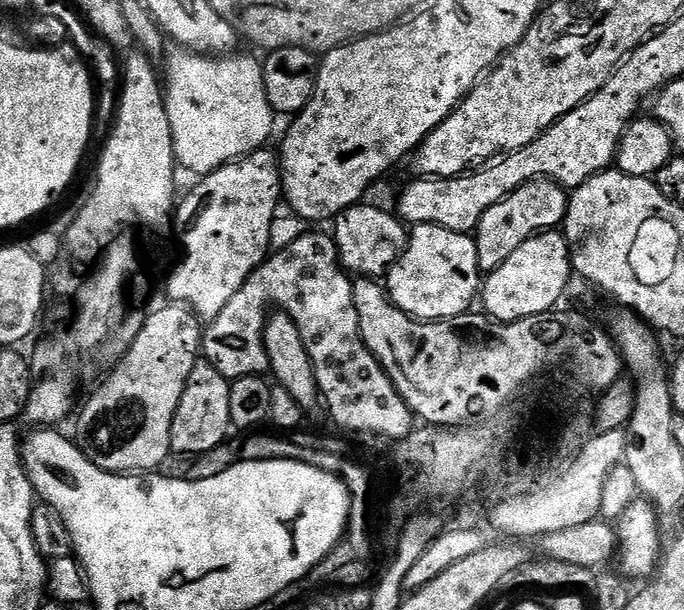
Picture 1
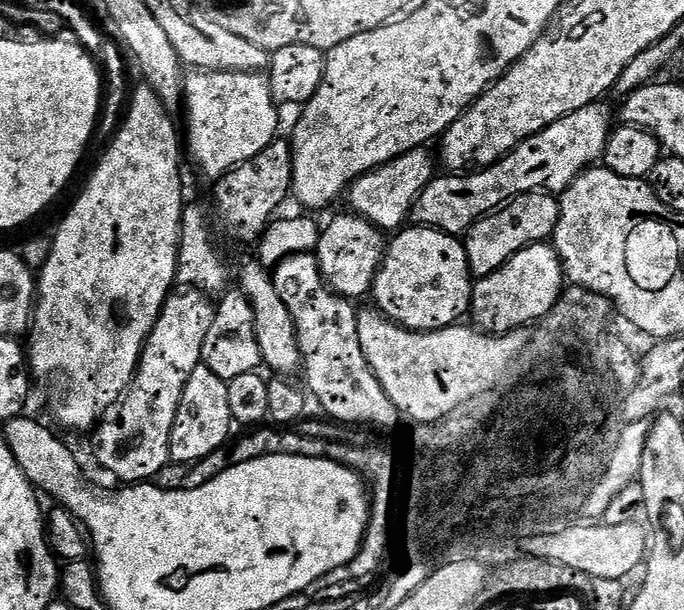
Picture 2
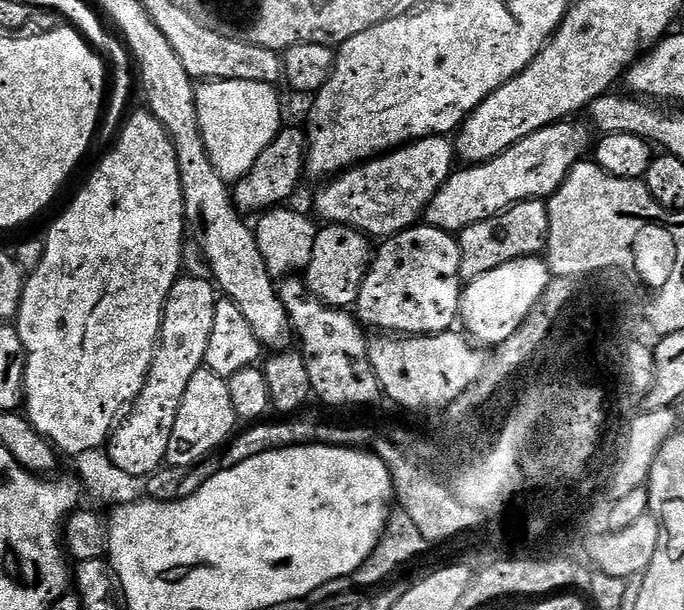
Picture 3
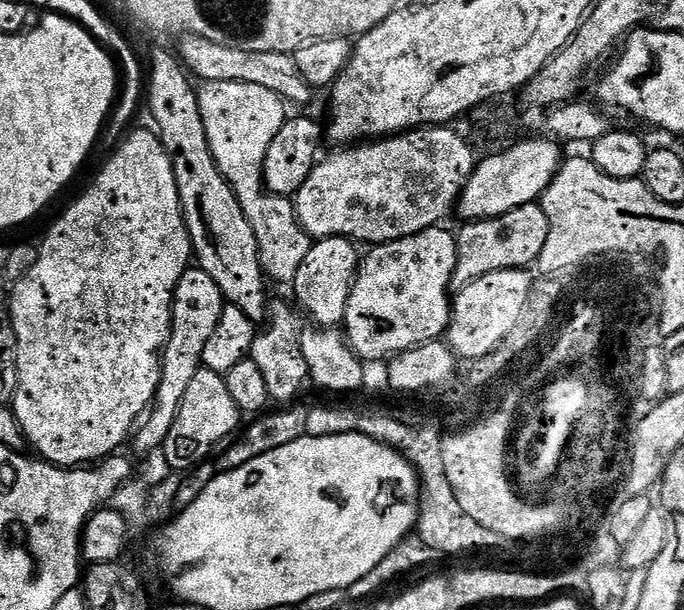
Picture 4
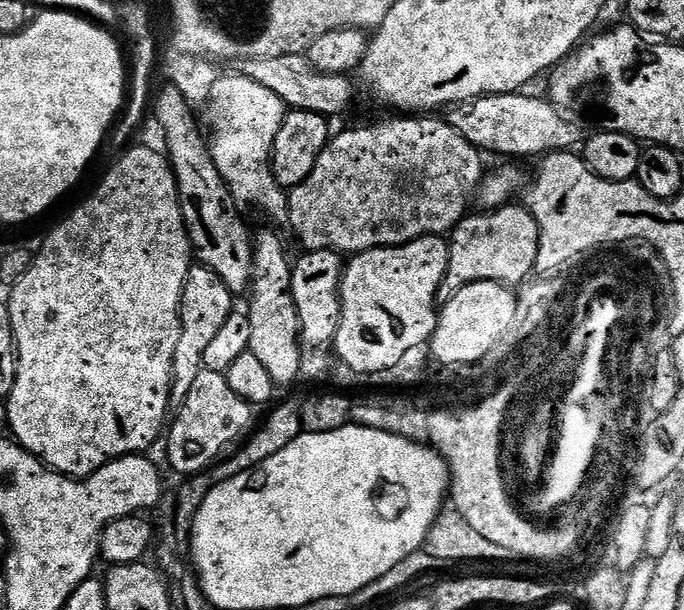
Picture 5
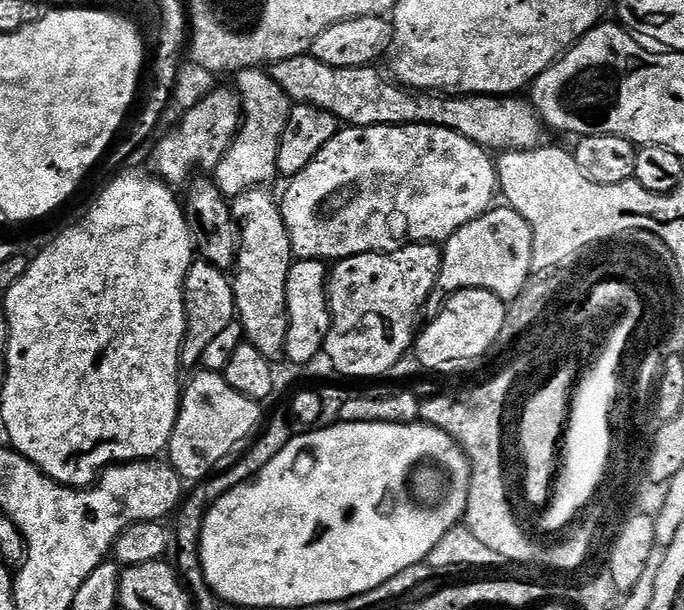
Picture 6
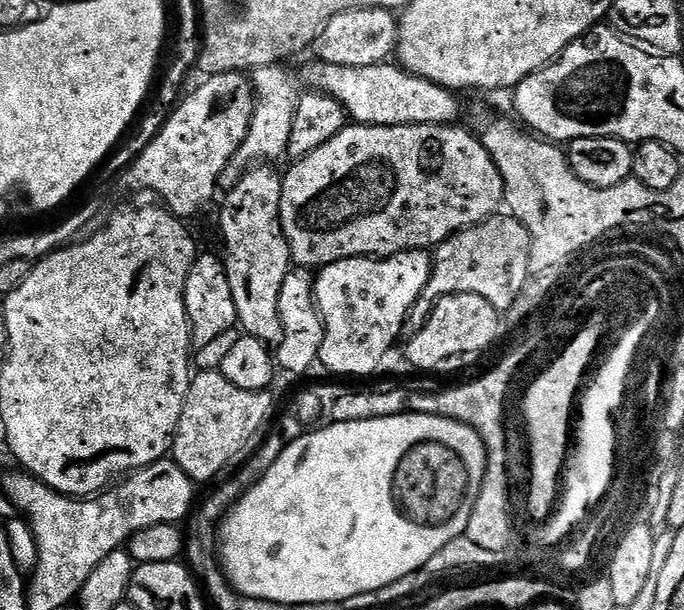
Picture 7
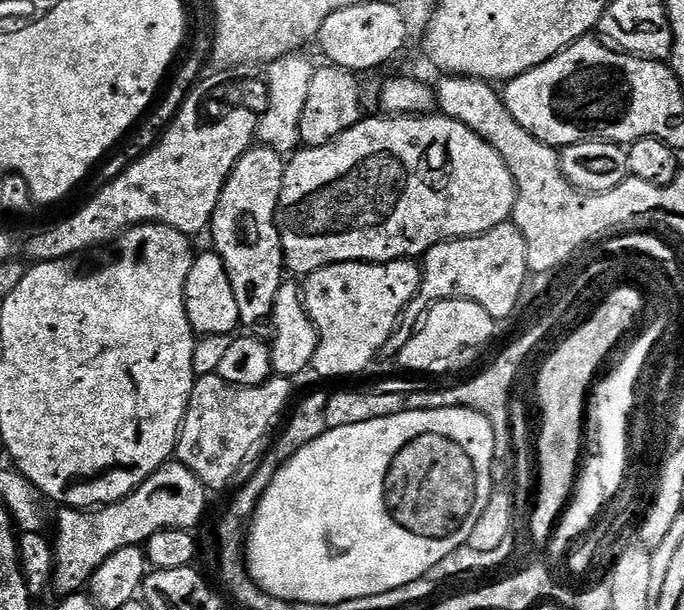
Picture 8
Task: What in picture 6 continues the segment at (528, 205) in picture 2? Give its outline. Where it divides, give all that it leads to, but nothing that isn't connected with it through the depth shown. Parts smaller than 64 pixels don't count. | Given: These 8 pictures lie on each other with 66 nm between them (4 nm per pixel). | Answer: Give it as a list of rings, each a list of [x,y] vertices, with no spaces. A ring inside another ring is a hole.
[[[493,206],[486,214],[466,222],[445,240],[440,254],[440,273],[436,279],[437,289],[444,294],[462,290],[490,290],[498,298],[510,302],[522,294],[526,282],[534,274],[534,234],[530,222],[518,214],[518,210],[507,206]]]

